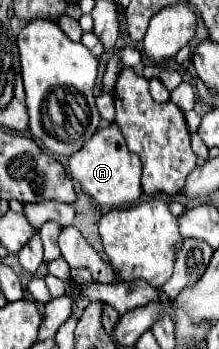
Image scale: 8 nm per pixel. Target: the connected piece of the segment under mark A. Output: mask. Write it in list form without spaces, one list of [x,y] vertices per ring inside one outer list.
[[[115,123],[105,129],[99,129],[75,155],[69,157],[69,175],[83,193],[93,197],[99,205],[119,207],[139,199],[141,195],[141,161],[139,155],[127,149],[123,133]]]

